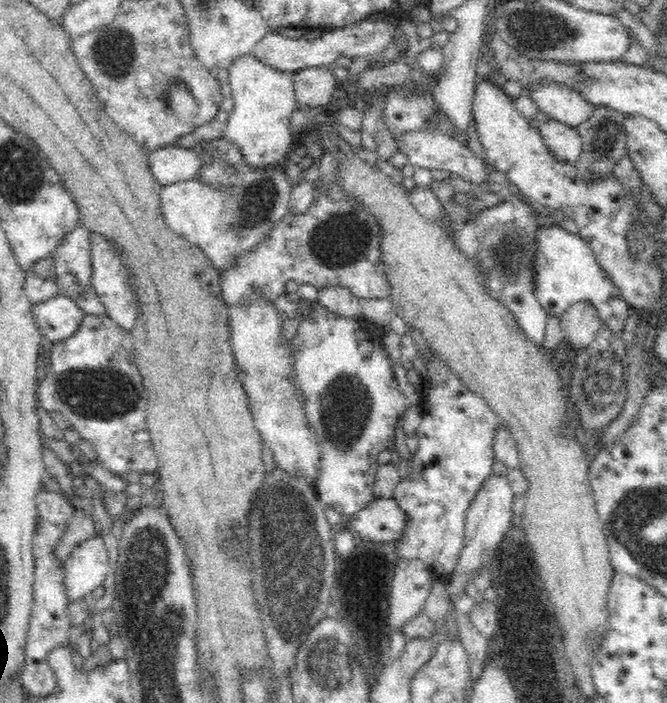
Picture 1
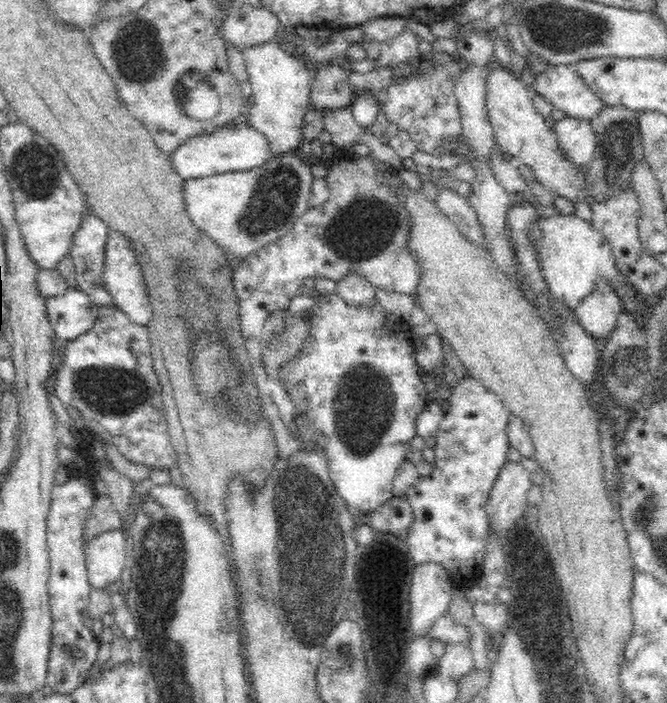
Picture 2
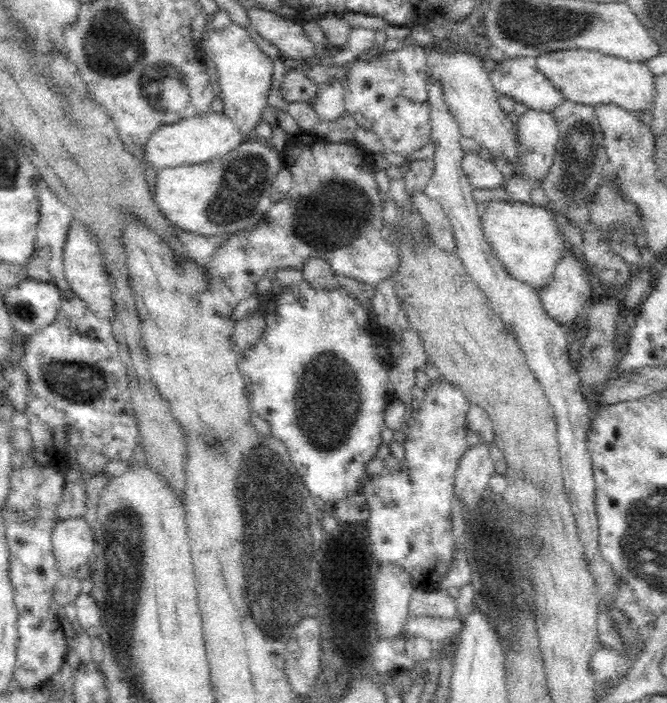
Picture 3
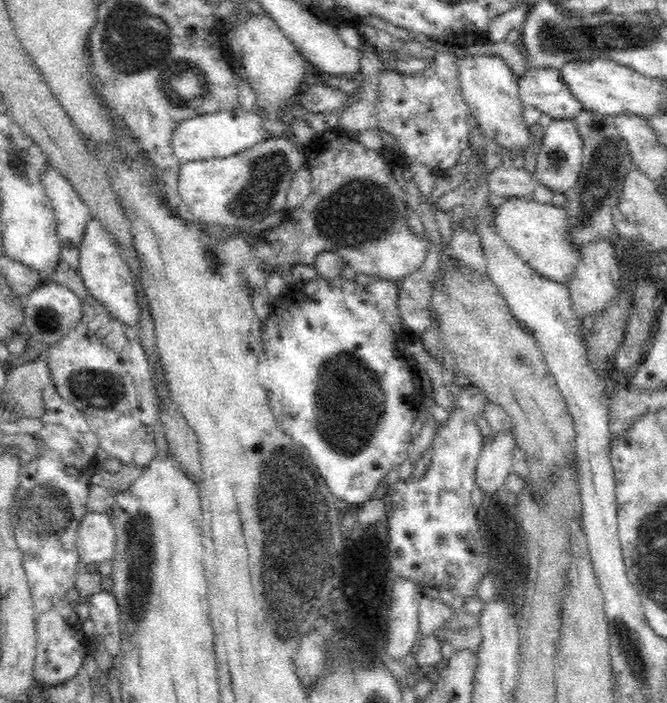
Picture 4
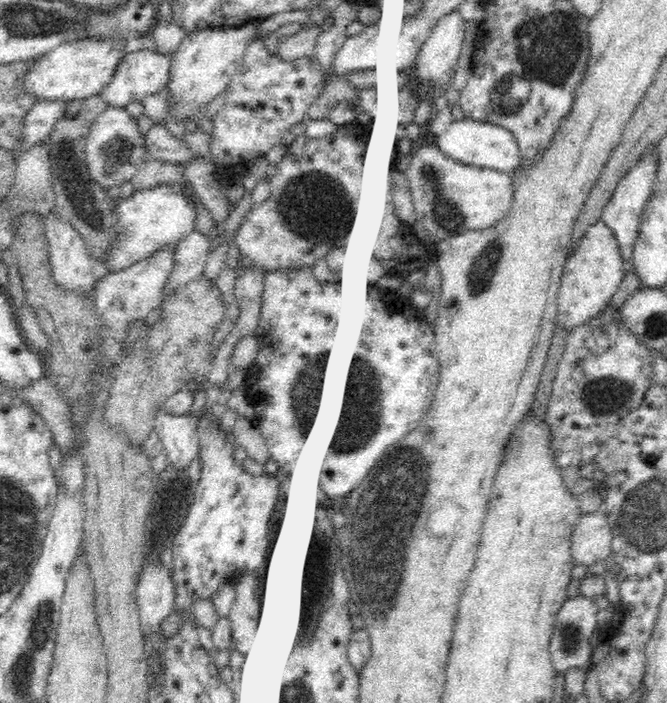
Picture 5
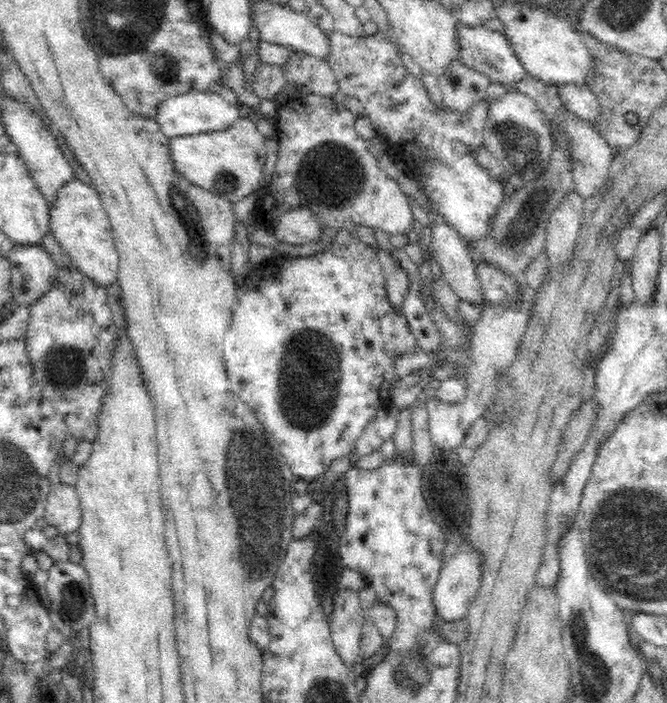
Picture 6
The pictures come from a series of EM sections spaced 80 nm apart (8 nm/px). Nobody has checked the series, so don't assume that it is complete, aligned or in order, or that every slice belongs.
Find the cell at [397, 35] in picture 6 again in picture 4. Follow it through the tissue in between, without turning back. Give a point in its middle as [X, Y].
[490, 91]

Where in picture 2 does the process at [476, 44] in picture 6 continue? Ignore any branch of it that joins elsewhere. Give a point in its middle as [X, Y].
[559, 84]

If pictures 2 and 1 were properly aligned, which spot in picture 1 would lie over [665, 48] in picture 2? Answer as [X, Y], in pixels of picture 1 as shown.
[646, 51]

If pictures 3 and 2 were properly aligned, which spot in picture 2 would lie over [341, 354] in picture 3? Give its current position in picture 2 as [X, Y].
[376, 360]

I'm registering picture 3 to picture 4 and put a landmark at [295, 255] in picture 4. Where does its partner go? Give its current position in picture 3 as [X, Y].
[279, 256]

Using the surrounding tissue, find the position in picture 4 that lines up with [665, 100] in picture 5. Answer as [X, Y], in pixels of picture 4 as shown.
[18, 87]

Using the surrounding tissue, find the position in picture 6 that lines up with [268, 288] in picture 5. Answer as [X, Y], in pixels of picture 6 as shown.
[373, 269]

